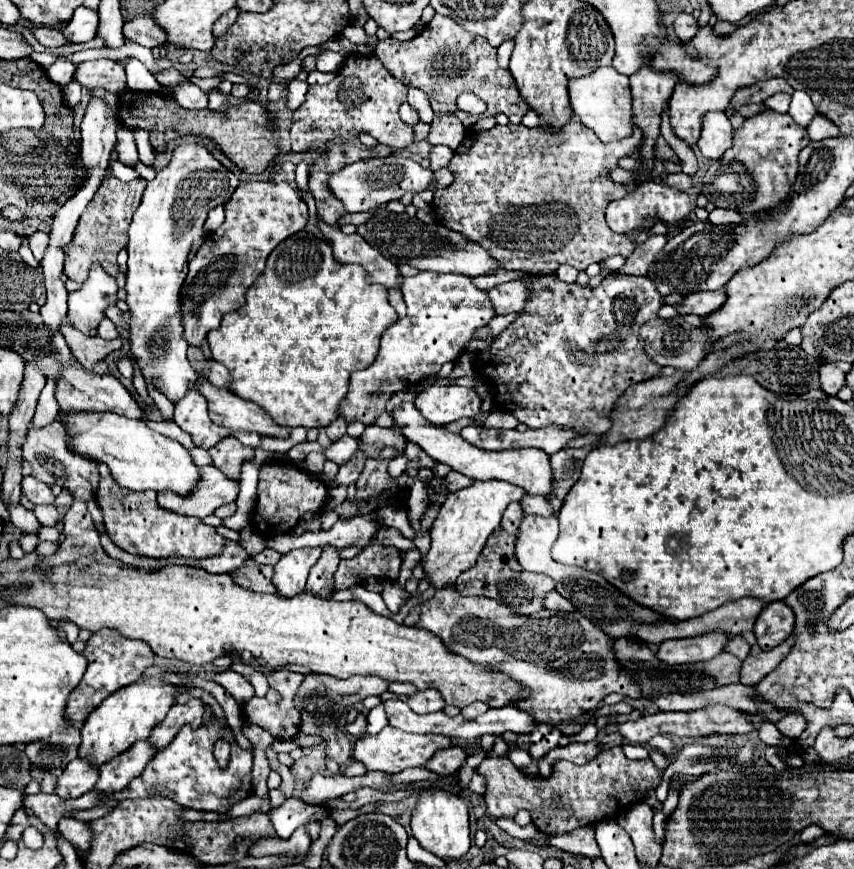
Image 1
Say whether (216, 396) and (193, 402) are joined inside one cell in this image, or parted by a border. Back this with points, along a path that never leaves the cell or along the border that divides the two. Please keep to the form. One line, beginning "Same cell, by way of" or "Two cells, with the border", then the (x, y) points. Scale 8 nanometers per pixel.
Two cells, with the border (198, 385), (198, 391), (206, 398), (209, 416), (216, 425), (221, 425), (229, 430), (253, 431), (261, 436)

